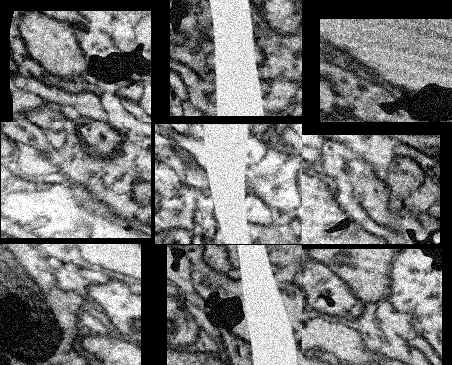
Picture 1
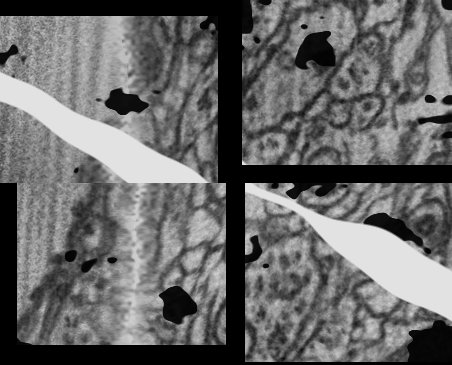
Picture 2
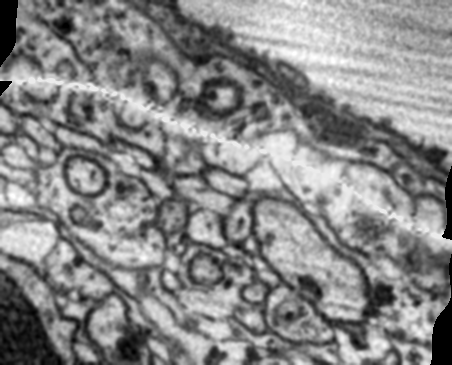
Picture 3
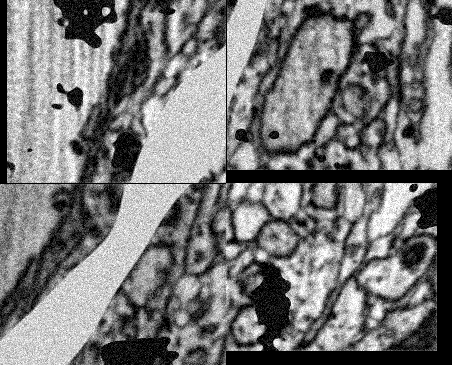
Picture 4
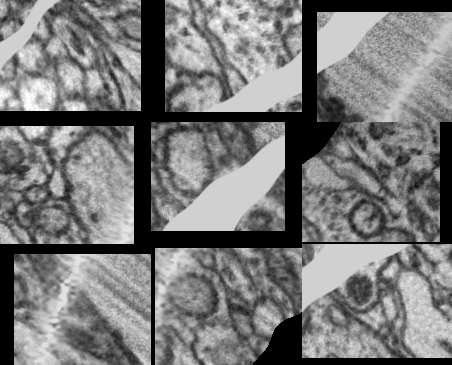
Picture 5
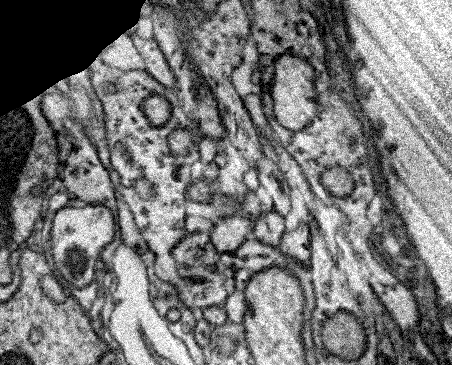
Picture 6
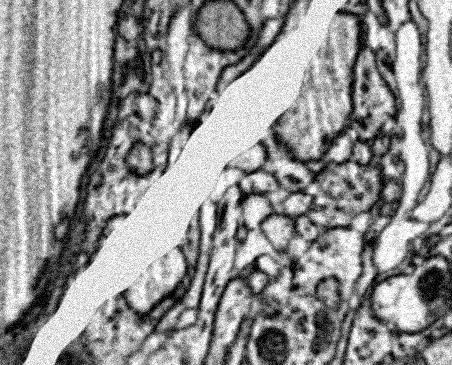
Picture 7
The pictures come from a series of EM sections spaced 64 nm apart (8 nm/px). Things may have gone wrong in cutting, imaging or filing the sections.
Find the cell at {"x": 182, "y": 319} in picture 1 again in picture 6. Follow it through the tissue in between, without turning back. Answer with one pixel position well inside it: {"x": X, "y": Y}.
{"x": 78, "y": 235}

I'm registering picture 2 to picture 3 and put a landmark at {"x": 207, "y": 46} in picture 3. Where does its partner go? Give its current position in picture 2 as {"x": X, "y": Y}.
{"x": 93, "y": 222}

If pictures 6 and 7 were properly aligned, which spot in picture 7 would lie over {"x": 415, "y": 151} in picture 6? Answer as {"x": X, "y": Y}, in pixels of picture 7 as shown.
{"x": 60, "y": 131}

